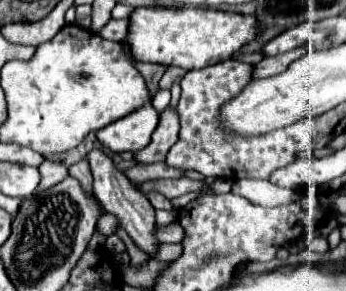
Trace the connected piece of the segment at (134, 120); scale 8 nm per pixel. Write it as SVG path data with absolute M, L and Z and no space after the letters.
M148 102L130 112L128 116L100 128L96 132L96 138L104 148L112 152L126 152L126 150L138 152L150 142L150 136L156 126L158 126L158 112Z

